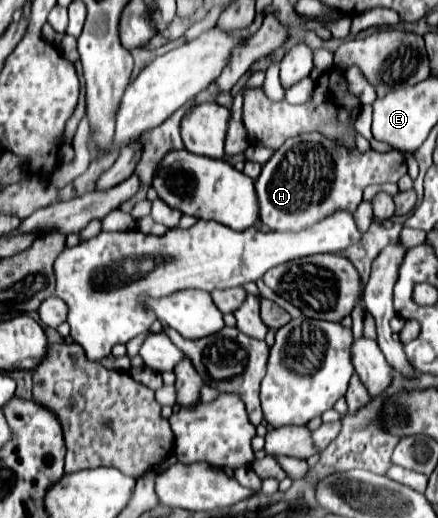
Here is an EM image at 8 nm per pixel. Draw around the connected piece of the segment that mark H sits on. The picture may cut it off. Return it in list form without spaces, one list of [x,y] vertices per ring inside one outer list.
[[[317,131],[287,139],[287,143],[283,143],[275,155],[273,153],[272,149],[251,145],[244,152],[247,160],[265,164],[255,181],[255,191],[259,197],[261,223],[273,231],[303,229],[339,209],[355,213],[365,187],[397,183],[407,173],[405,157],[399,151],[361,153],[357,147],[349,149]]]

